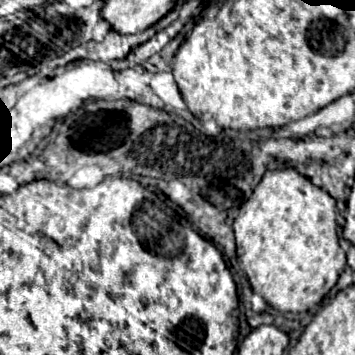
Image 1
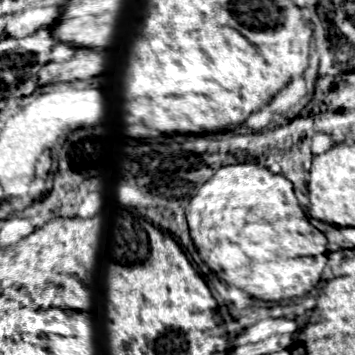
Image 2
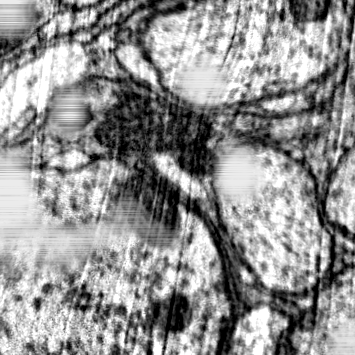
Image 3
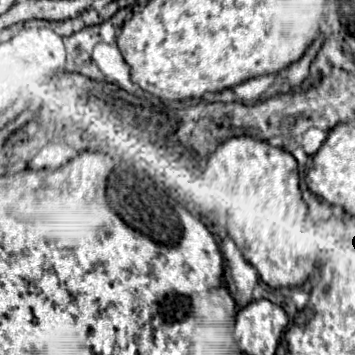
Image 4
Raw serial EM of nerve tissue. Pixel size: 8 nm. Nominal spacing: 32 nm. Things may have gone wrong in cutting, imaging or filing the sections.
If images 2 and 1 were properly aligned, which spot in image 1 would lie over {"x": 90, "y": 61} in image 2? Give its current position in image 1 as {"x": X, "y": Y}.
{"x": 110, "y": 45}

